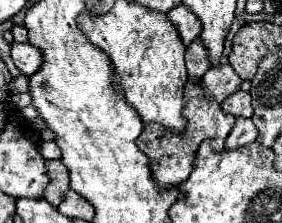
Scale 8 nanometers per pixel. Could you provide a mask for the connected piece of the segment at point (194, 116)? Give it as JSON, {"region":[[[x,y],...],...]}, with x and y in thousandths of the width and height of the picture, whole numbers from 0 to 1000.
{"region":[[[674,354],[674,363],[660,372],[652,435],[660,435],[660,453],[667,453],[667,462],[660,462],[660,489],[652,489],[652,525],[660,525],[667,561],[660,561],[660,578],[645,587],[645,605],[624,605],[624,596],[610,596],[603,578],[582,578],[582,570],[560,561],[560,552],[532,552],[532,561],[511,561],[511,587],[504,587],[504,605],[489,614],[489,659],[532,704],[539,785],[546,785],[546,803],[553,803],[567,830],[631,830],[631,821],[660,812],[667,785],[674,785],[674,767],[681,767],[702,650],[709,650],[723,623],[759,623],[759,677],[780,677],[780,668],[794,668],[794,632],[801,632],[809,596],[816,596],[823,570],[830,570],[830,516],[787,507],[773,453],[730,444],[730,435],[723,435],[723,408],[716,408],[716,390],[709,390],[709,372],[695,372],[695,363]]]}

